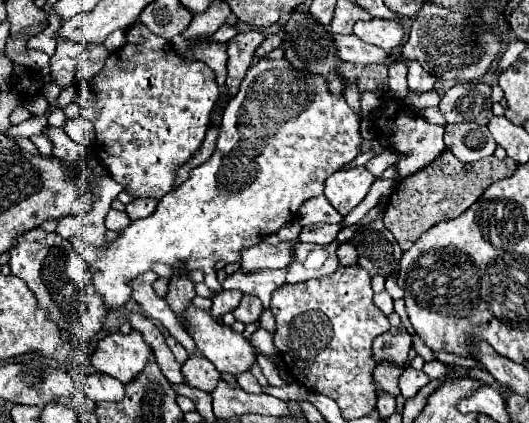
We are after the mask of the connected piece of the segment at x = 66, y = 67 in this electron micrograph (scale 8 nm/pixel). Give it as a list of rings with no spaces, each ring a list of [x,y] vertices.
[[[57,42],[57,50],[51,56],[51,80],[61,88],[69,88],[75,80],[75,68],[81,60],[107,60],[109,50],[105,46],[89,46],[83,48],[77,42]]]

